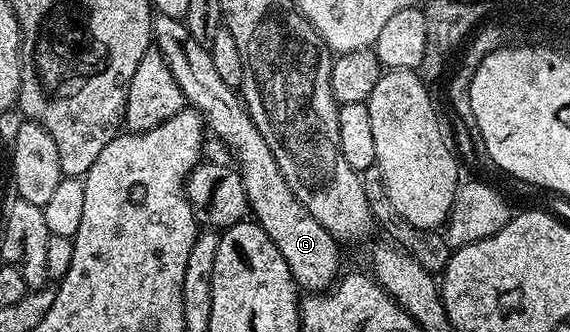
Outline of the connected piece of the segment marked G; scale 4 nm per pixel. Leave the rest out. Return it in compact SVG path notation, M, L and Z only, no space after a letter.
M153 16L152 40L155 48L159 49L160 54L166 59L185 102L203 116L204 124L210 130L211 136L220 138L228 146L231 156L235 160L236 157L240 160L238 172L246 187L251 216L256 224L262 227L262 231L266 231L266 235L270 235L270 243L274 243L274 247L278 247L278 251L282 251L282 259L286 259L297 286L305 294L323 293L324 290L332 288L342 273L342 268L340 269L341 246L336 238L330 235L330 231L326 231L326 227L322 227L322 223L318 223L318 219L314 219L314 215L310 215L310 211L306 211L306 207L302 207L302 203L298 203L290 183L286 183L286 179L278 167L278 159L274 159L274 151L270 151L270 143L266 143L266 139L262 139L254 119L244 108L243 100L238 96L237 90L226 87L226 83L219 77L218 71L214 71L214 59L210 59L207 48L196 42L194 35L190 35L188 26L178 17Z

